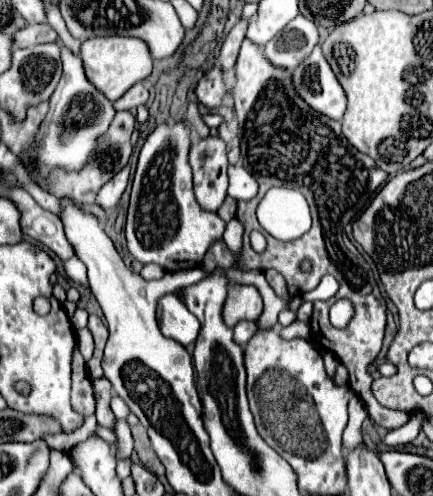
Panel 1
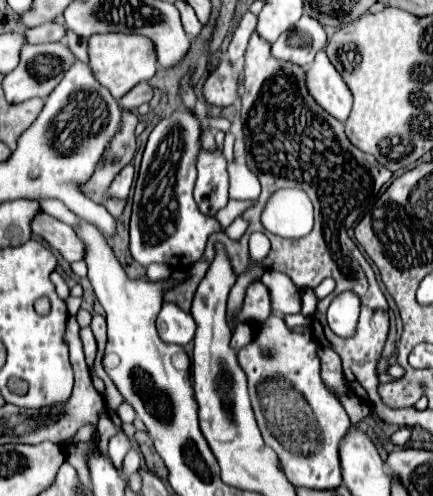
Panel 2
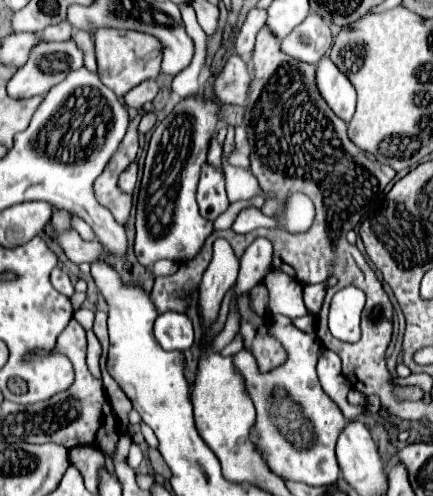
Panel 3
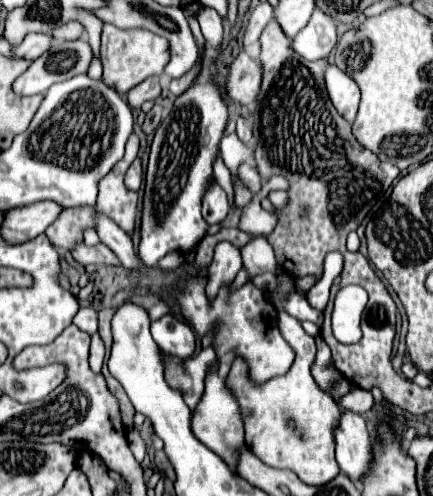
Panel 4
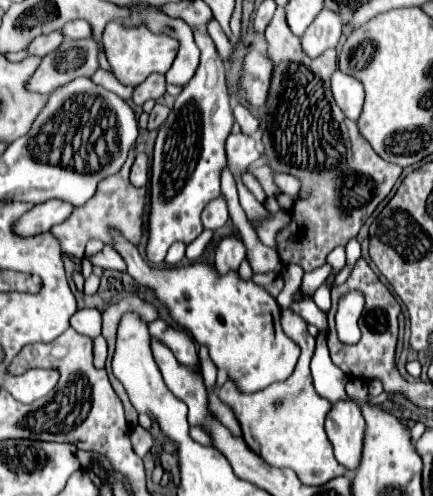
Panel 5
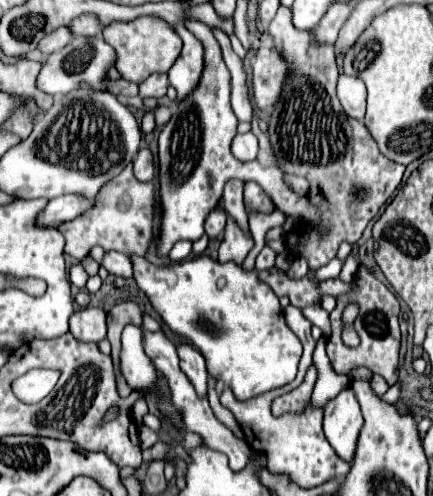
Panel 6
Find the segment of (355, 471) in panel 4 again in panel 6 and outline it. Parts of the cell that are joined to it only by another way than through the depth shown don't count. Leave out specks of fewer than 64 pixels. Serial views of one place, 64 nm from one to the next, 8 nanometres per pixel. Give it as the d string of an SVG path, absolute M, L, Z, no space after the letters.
M344 388L344 392L324 406L324 434L336 454L346 462L352 462L356 454L356 440L362 424L360 404L350 388Z

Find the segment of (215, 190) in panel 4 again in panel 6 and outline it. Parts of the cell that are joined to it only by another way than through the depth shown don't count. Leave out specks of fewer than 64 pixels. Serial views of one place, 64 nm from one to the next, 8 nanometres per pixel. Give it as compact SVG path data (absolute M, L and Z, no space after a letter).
M218 204L216 208L212 208L212 212L206 216L206 222L204 222L204 228L206 228L206 234L210 238L216 238L224 226L226 226L226 212L222 210L222 204Z

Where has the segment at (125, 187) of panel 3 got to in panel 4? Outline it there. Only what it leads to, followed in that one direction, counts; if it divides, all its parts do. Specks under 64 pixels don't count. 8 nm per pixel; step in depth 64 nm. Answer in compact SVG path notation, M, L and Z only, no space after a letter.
M136 158L132 162L132 166L128 168L126 176L124 176L124 184L128 190L138 190L142 186L142 166L140 166L140 158Z

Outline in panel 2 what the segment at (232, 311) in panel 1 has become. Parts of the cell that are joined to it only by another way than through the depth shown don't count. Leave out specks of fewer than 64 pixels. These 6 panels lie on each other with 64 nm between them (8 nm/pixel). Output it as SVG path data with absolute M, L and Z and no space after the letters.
M252 282L246 288L246 296L244 296L244 302L242 302L242 312L238 312L234 316L234 324L238 324L238 322L260 324L270 314L272 314L272 306L270 306L268 288L264 288L262 282Z

